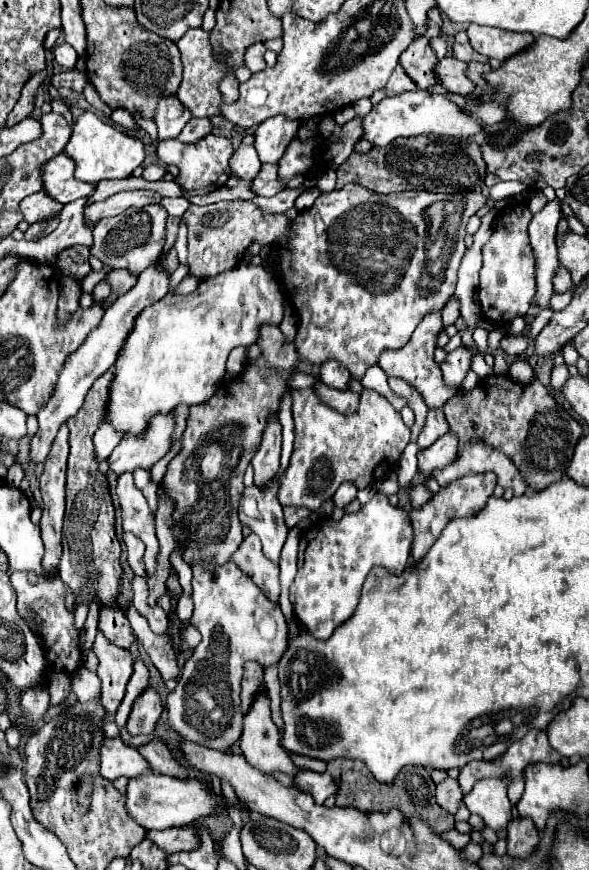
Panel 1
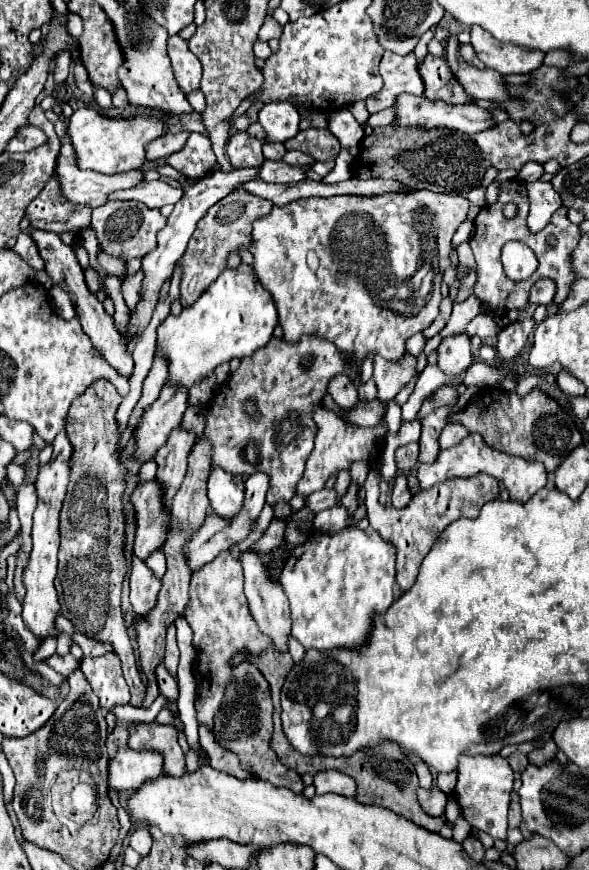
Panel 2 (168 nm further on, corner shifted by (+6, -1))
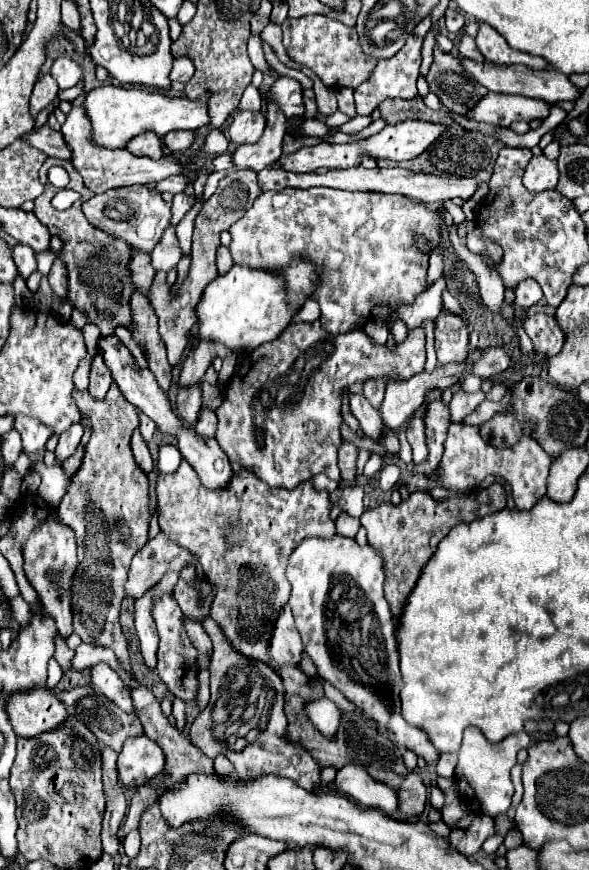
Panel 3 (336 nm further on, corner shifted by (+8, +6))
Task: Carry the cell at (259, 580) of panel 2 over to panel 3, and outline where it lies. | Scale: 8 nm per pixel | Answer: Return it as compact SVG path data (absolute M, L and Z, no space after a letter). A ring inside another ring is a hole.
M284 604L282 612L278 614L270 644L268 644L268 654L276 664L298 664L300 656L304 652L304 646L300 642L300 634L294 626L294 616L290 610L290 604Z

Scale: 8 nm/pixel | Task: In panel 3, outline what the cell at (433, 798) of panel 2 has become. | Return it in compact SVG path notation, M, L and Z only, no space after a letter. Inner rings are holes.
M410 772L406 780L402 782L402 788L398 790L398 800L402 804L402 816L412 816L412 814L422 814L426 808L426 786L424 780L420 778L418 772Z

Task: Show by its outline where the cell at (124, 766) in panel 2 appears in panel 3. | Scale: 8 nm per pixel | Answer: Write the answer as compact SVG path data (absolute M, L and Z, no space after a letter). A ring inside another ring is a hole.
M136 736L122 746L116 766L120 782L128 788L138 788L164 768L164 752L148 736Z

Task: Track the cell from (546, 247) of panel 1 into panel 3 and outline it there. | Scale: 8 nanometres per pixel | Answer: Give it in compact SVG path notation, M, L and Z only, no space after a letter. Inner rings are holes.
M544 154L538 158L532 158L524 172L524 186L530 188L530 192L540 194L546 190L554 190L558 182L558 168L556 160L548 160Z

